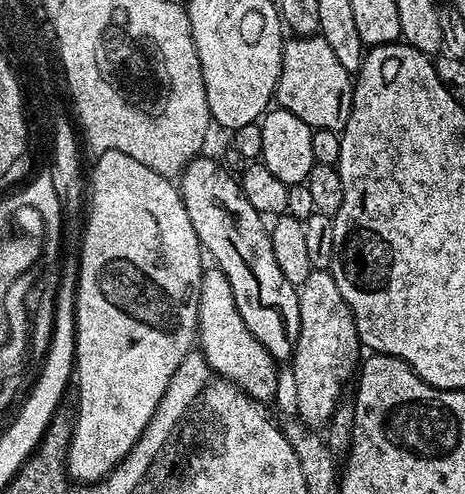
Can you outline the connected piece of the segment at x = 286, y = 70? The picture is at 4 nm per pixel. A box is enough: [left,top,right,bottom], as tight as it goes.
[275,34,353,133]

